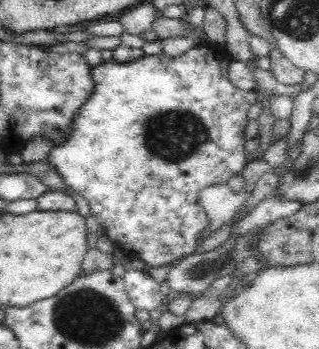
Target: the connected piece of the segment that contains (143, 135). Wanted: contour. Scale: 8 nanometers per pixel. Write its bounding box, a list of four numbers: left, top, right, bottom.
[49,43,257,266]

